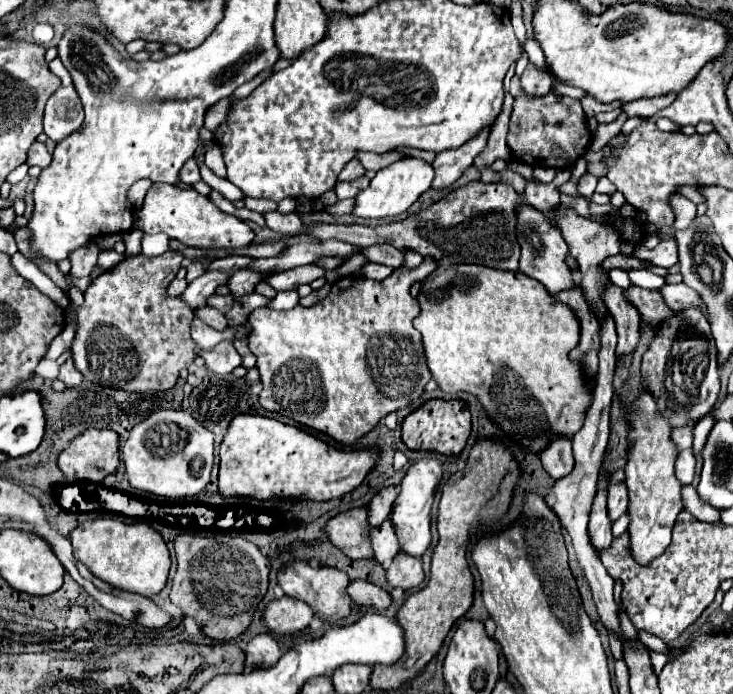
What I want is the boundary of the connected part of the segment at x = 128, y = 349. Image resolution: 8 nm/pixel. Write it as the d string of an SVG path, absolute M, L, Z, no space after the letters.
M171 249L157 257L139 253L91 281L85 303L77 309L77 335L71 345L75 367L87 381L133 393L167 391L189 369L197 355L189 335L193 311L189 305L175 305L165 293L181 261L183 253Z

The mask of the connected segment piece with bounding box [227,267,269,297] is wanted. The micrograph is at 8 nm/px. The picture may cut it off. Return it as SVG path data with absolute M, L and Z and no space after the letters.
M247 267L245 269L239 269L227 283L227 287L231 289L231 295L233 297L243 297L243 295L249 295L255 291L255 285L265 279L269 275L261 275L261 271L249 271Z

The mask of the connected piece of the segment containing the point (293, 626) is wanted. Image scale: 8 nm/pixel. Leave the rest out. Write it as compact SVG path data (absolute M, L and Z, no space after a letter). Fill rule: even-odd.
M281 597L265 607L263 617L271 631L279 635L289 635L303 631L313 619L313 611L305 601L293 597Z

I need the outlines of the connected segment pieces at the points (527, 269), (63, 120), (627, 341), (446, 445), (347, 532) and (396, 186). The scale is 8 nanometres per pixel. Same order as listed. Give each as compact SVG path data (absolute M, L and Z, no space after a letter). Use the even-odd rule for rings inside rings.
M521 203L517 207L517 213L519 213L517 239L519 239L519 245L521 245L519 271L533 277L533 279L537 279L549 291L551 297L555 297L557 293L561 293L561 291L565 291L569 287L575 287L571 269L565 263L569 247L567 247L563 235L547 221L545 215L541 215L541 211L537 211L535 207L531 207L527 203Z
M59 57L49 63L49 69L61 79L61 87L47 101L43 125L45 125L45 135L57 143L81 127L83 107L81 107L79 95L73 87L71 75L63 67Z
M611 283L607 285L607 291L605 291L605 305L609 307L609 313L613 315L617 325L617 335L619 335L617 363L621 363L621 359L625 355L631 355L639 345L641 319L637 309L625 301L623 291Z
M429 399L403 419L403 443L409 449L459 455L471 433L471 413L461 399Z
M347 509L327 523L327 535L351 559L371 559L373 549L369 543L367 509Z
M419 157L397 159L389 167L377 171L377 175L371 179L371 185L355 197L353 213L359 217L371 217L371 219L395 217L399 213L405 213L419 199L419 195L431 187L431 181L433 181L433 165L431 163L427 163Z

